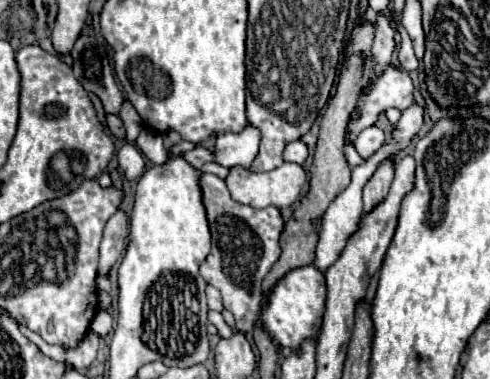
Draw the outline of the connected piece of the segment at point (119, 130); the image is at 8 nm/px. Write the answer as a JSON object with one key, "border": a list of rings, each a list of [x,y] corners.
{"border":[[[106,114],[106,124],[108,124],[110,132],[112,132],[116,138],[122,138],[122,140],[124,140],[126,130],[124,130],[124,122],[122,122],[120,116],[116,116],[116,114]]]}

